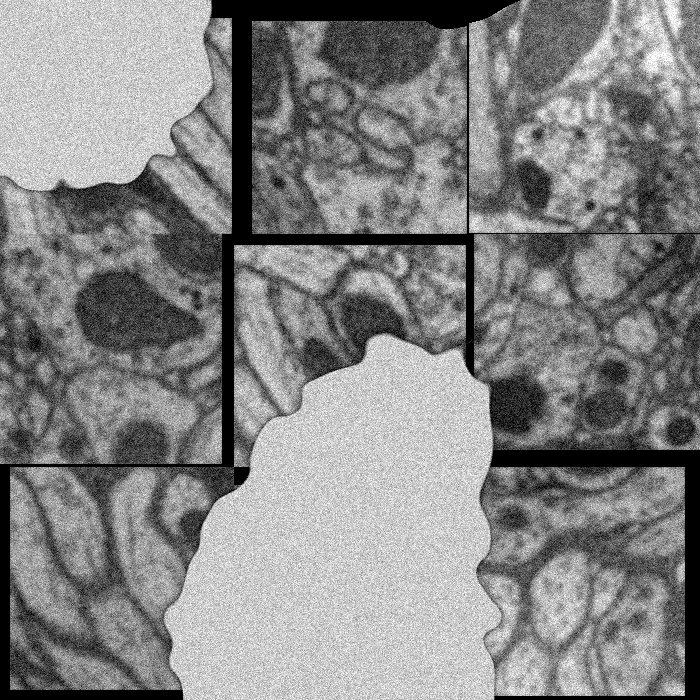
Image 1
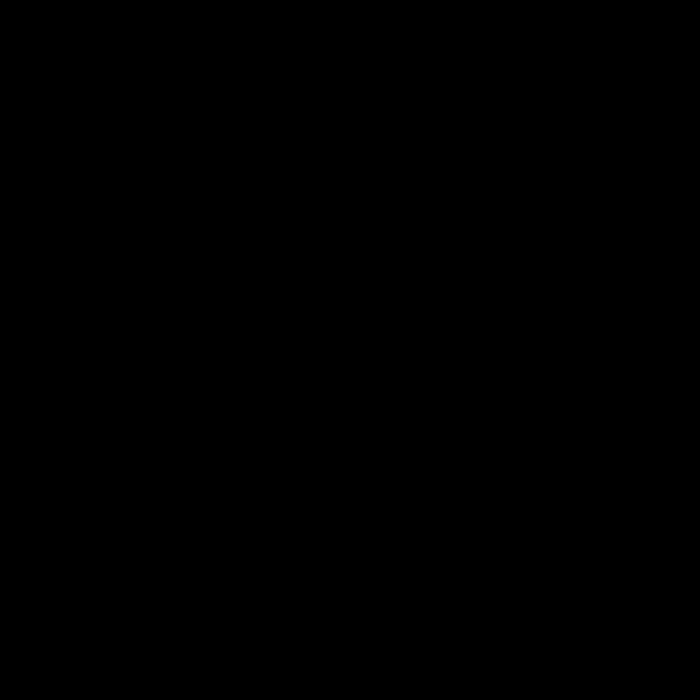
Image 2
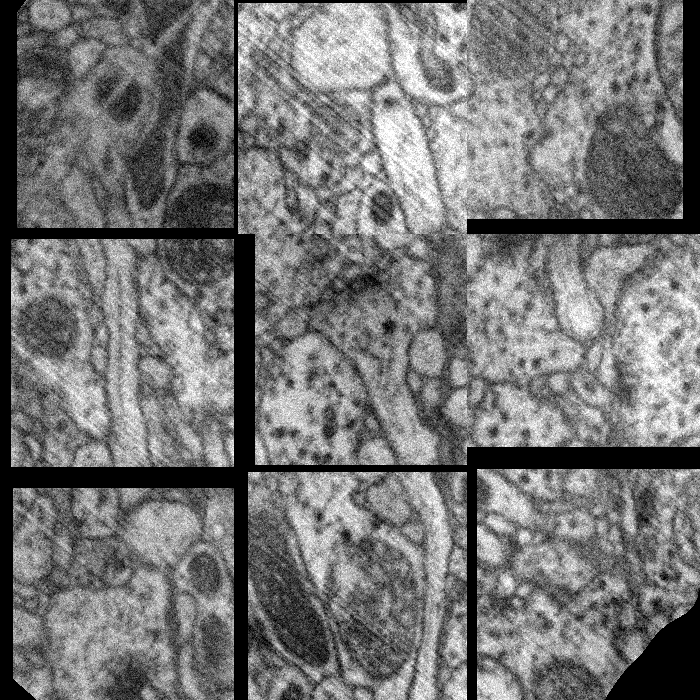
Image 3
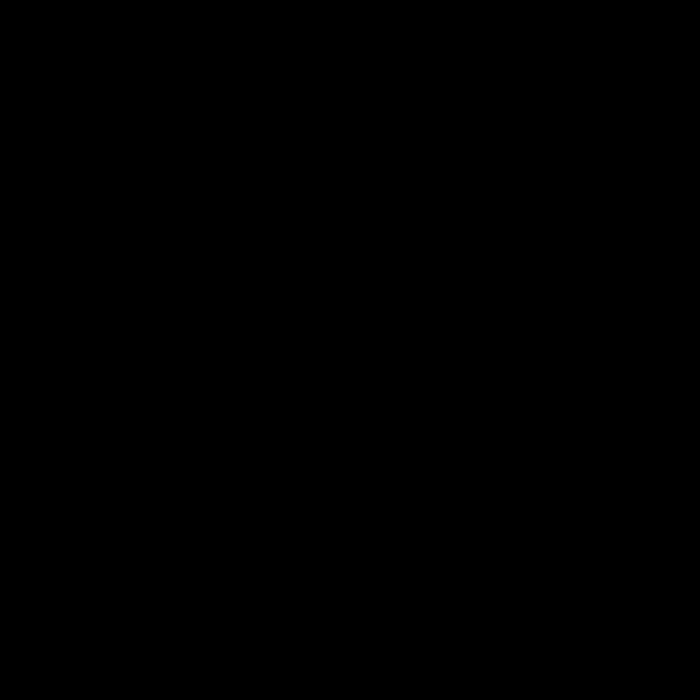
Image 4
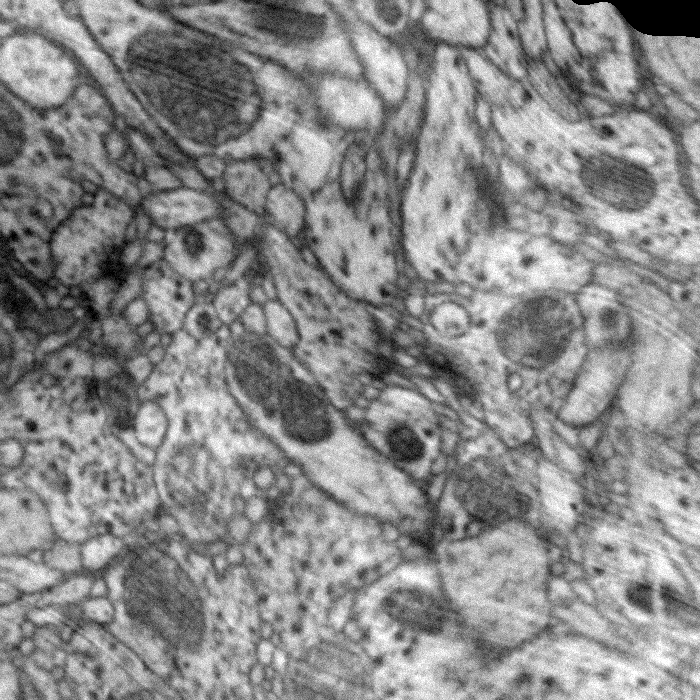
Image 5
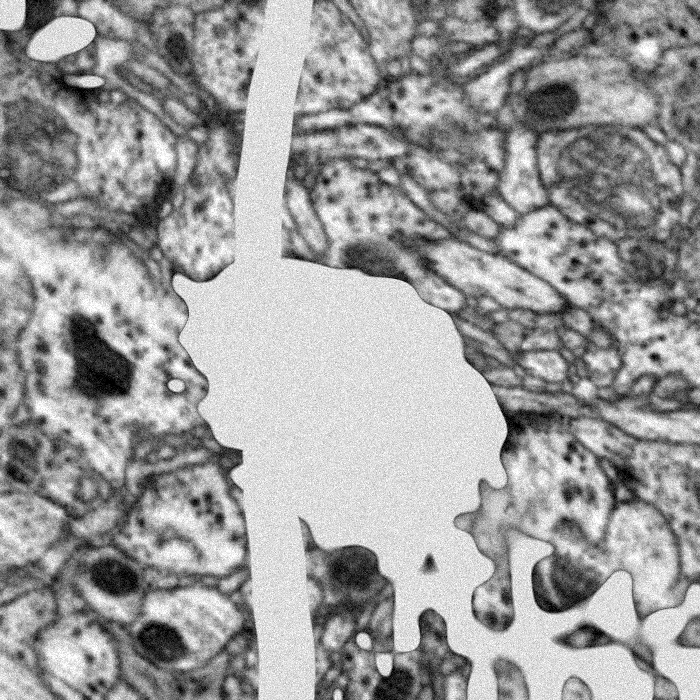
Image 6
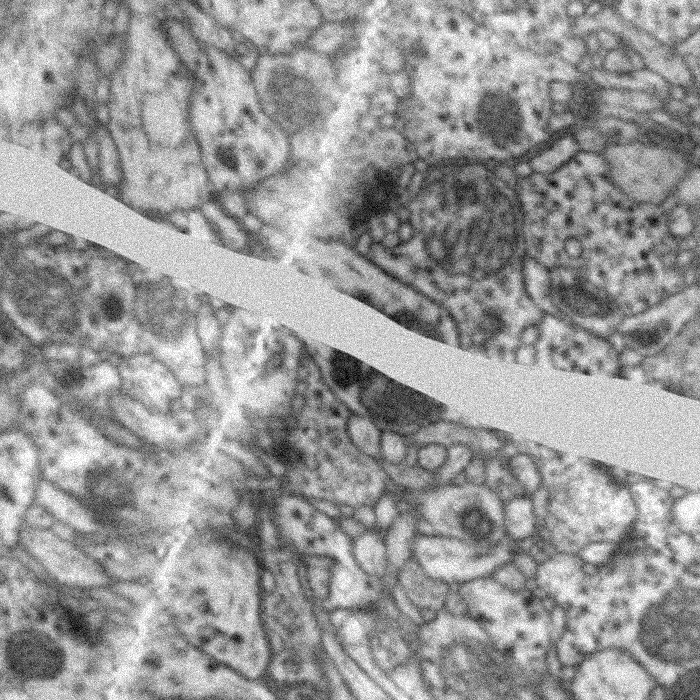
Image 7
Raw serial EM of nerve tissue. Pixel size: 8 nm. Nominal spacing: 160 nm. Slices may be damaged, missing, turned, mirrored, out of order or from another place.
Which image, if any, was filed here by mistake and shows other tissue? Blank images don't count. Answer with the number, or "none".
1

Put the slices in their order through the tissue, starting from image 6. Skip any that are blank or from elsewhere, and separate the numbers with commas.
6, 7, 5, 3

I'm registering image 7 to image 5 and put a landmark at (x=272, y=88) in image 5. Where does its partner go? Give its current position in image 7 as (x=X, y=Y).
(x=416, y=671)

